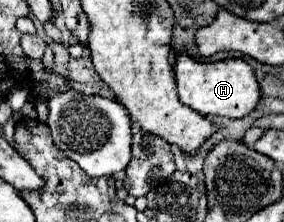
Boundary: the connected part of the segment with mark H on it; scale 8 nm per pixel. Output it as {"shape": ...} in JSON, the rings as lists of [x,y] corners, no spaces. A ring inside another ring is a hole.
{"shape":[[[180,51],[174,63],[174,75],[178,83],[180,101],[204,117],[220,115],[220,117],[240,119],[246,117],[260,101],[260,87],[256,75],[252,67],[242,59],[202,63],[192,59],[186,51]]]}

